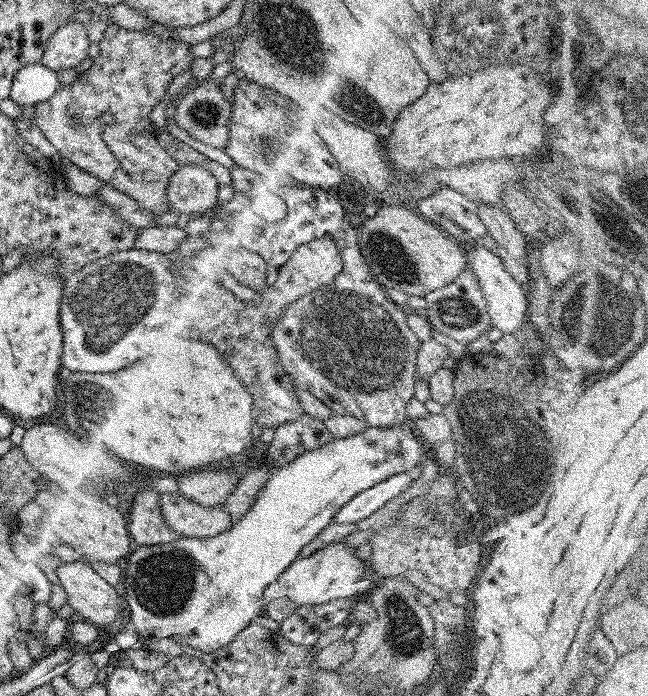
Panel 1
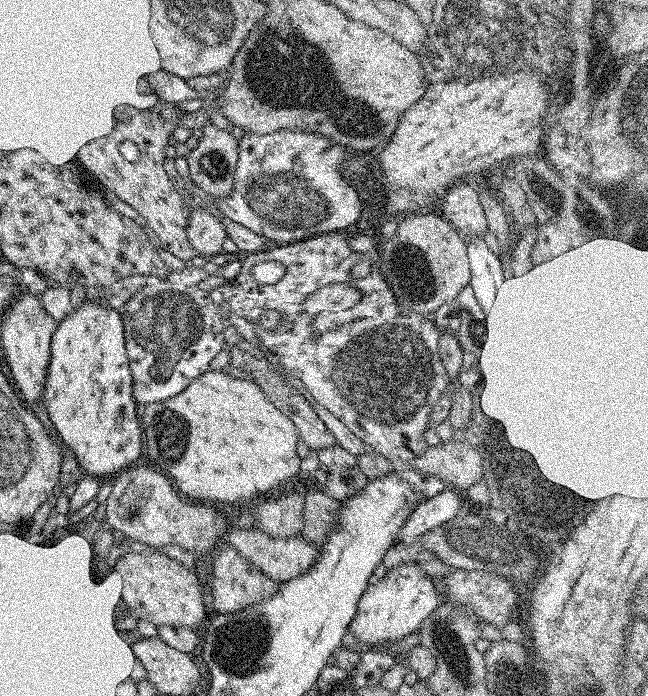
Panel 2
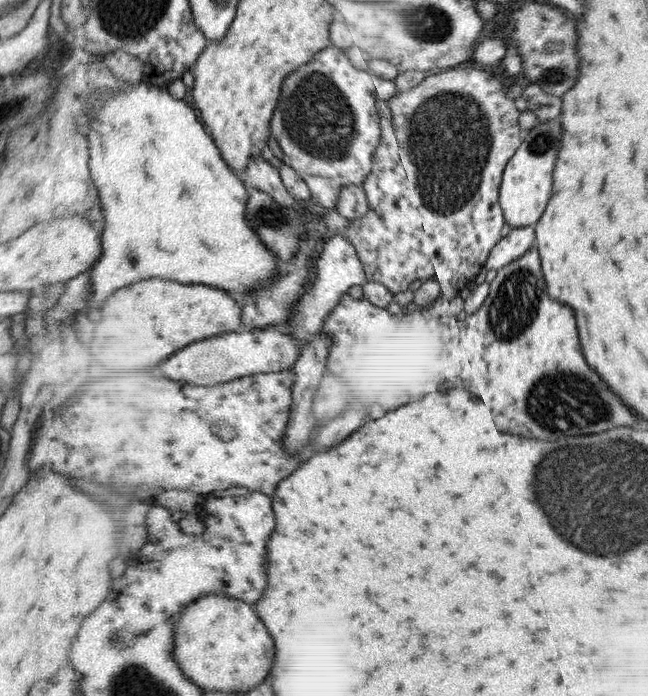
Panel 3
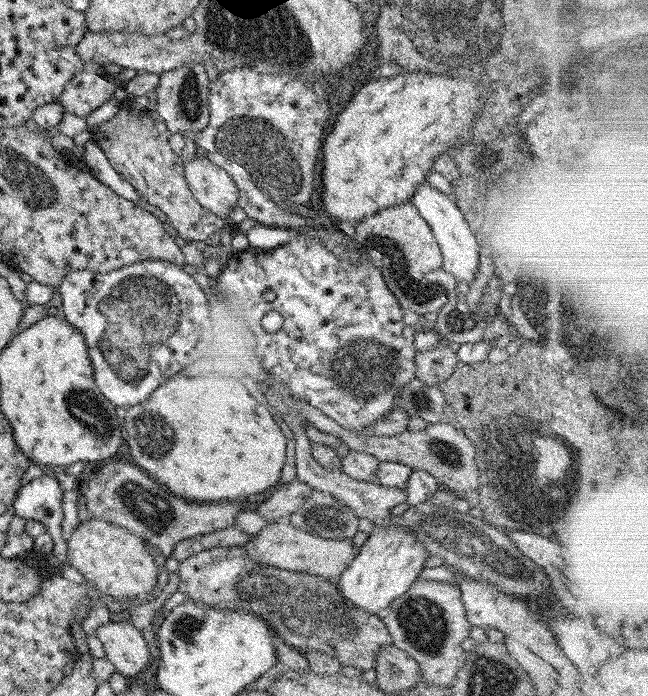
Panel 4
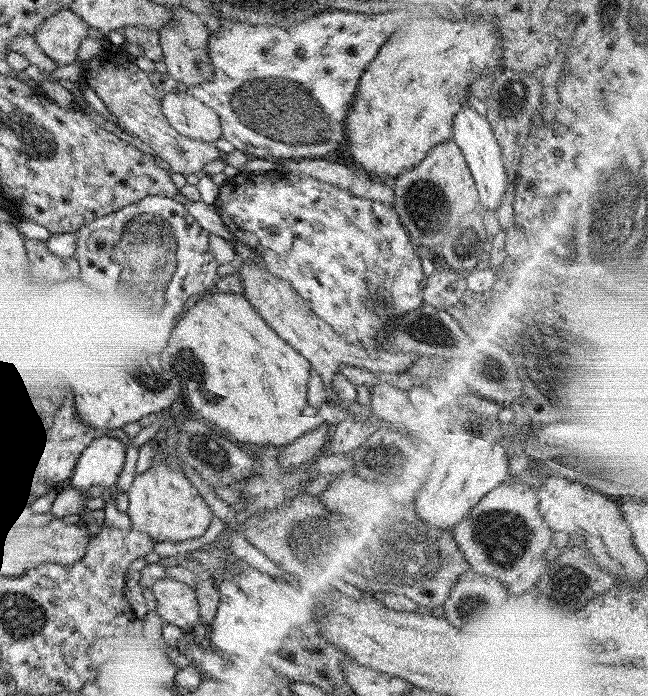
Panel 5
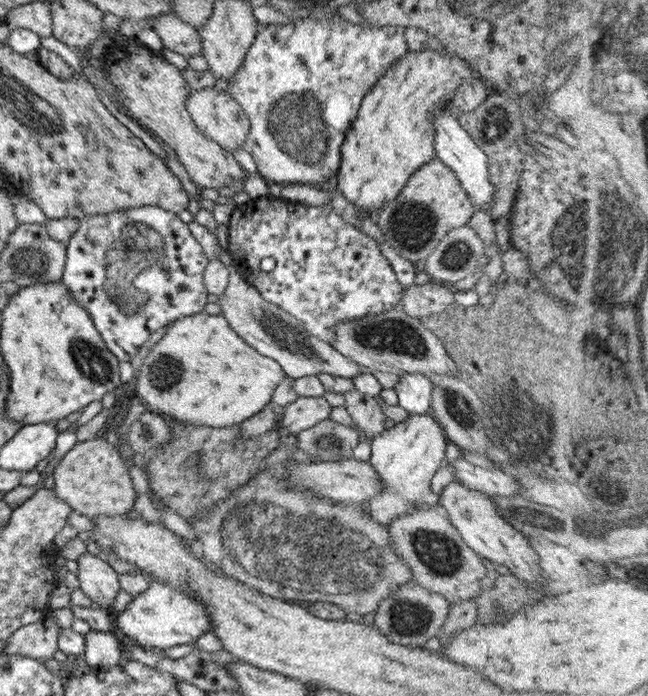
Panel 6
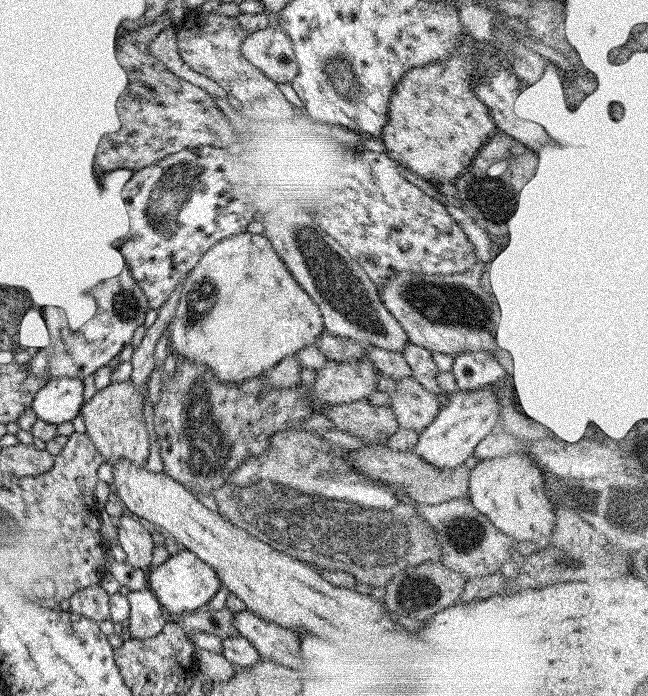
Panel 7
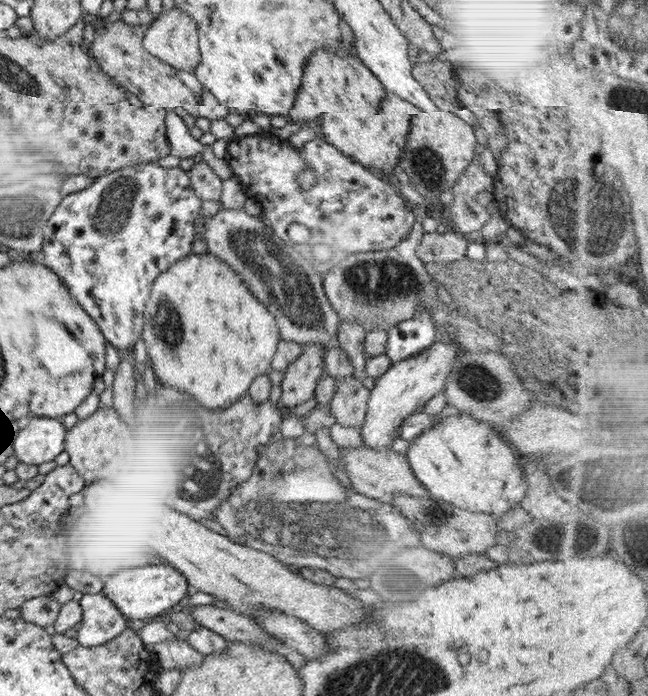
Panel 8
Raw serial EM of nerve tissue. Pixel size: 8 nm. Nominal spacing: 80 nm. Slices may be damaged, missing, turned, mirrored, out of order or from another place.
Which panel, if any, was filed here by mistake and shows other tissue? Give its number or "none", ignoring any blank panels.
3

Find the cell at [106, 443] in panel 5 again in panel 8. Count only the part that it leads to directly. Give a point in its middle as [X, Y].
[42, 442]

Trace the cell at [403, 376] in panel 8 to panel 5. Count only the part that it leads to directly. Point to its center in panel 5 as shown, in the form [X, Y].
[470, 455]

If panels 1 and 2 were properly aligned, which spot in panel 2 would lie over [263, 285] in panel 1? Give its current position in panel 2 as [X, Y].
[289, 332]

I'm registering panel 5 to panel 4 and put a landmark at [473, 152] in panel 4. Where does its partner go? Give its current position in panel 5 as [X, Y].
[514, 84]

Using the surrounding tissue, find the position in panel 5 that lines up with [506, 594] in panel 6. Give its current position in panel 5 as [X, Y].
[580, 565]

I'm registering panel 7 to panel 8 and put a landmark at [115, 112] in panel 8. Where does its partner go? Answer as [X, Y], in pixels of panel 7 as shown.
[162, 107]

